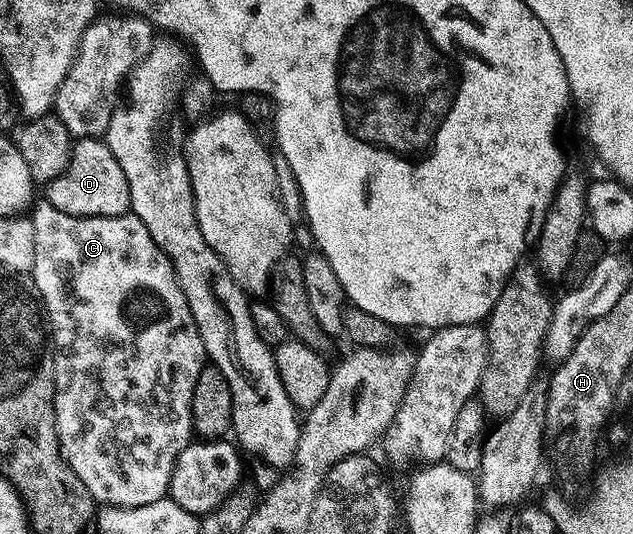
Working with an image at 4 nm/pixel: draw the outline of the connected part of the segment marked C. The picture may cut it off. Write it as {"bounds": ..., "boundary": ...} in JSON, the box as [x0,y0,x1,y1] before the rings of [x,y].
{"bounds":[29,200,207,506],"boundary":[[[39,200],[34,203],[29,216],[33,220],[33,268],[29,273],[35,279],[39,300],[49,319],[49,338],[55,353],[55,427],[63,458],[69,468],[77,472],[81,484],[89,488],[89,496],[104,506],[139,506],[168,497],[177,456],[181,456],[183,449],[193,441],[193,384],[197,384],[197,376],[202,372],[207,358],[201,332],[193,320],[185,292],[181,292],[173,264],[165,252],[157,248],[153,236],[149,236],[149,228],[145,228],[139,217],[130,212],[108,218],[78,218],[53,208],[53,204],[46,200]]]}

